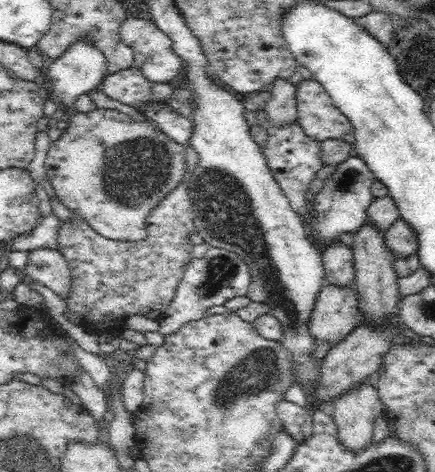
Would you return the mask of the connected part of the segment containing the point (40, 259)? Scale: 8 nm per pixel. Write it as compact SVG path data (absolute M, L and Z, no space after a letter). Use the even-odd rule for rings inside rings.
M37 248L29 251L23 272L28 278L47 286L64 300L70 292L72 275L59 249Z

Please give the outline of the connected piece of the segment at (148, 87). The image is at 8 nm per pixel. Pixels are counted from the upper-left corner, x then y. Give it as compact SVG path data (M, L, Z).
M130 67L114 74L107 74L100 90L106 96L138 109L152 103L152 83L142 71Z

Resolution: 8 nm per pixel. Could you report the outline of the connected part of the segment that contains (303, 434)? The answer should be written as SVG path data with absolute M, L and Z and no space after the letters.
M280 399L276 405L277 415L282 421L282 428L300 444L312 434L313 418L310 409L296 403Z

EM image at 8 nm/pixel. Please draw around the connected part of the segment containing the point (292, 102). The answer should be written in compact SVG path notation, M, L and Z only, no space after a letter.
M277 78L269 87L272 96L264 109L268 119L275 126L284 126L298 119L296 86L288 79Z

